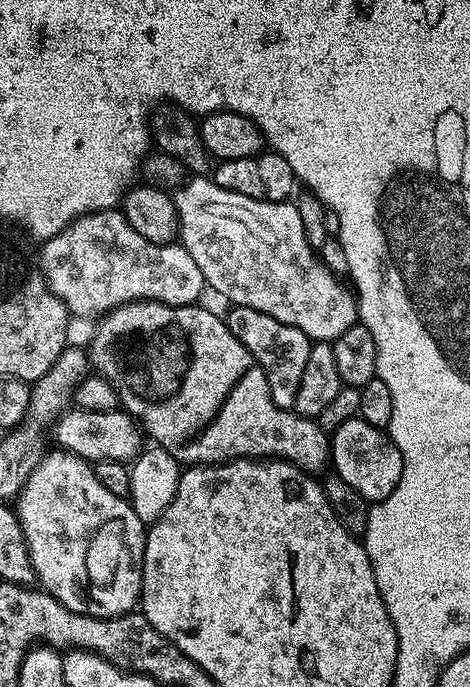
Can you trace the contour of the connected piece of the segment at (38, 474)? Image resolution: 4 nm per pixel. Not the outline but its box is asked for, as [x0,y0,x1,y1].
[14,452,145,618]

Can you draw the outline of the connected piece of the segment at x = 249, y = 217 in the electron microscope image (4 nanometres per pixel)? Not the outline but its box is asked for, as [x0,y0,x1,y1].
[174,178,358,342]

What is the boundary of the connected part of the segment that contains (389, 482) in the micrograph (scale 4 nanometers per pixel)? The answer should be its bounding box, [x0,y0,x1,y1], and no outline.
[330,418,402,502]

